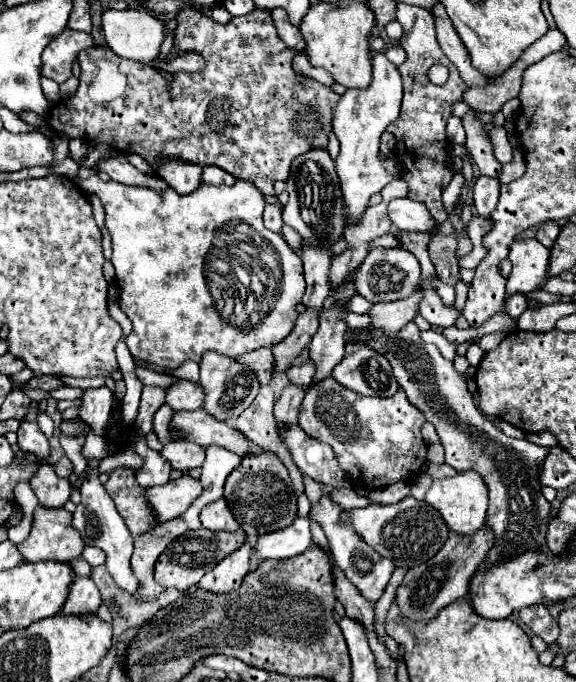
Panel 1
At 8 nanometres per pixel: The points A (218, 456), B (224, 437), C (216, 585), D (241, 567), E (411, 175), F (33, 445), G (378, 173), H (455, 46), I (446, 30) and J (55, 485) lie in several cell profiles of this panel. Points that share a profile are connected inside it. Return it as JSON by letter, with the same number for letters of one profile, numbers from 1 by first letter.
{"A":1,"B":2,"C":3,"D":3,"E":4,"F":5,"G":6,"H":7,"I":7,"J":8}

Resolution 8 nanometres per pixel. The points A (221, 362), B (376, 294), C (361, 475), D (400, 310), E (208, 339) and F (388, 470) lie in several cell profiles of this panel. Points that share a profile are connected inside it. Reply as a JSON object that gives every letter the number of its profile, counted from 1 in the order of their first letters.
{"A":1,"B":2,"C":3,"D":4,"E":5,"F":3}

